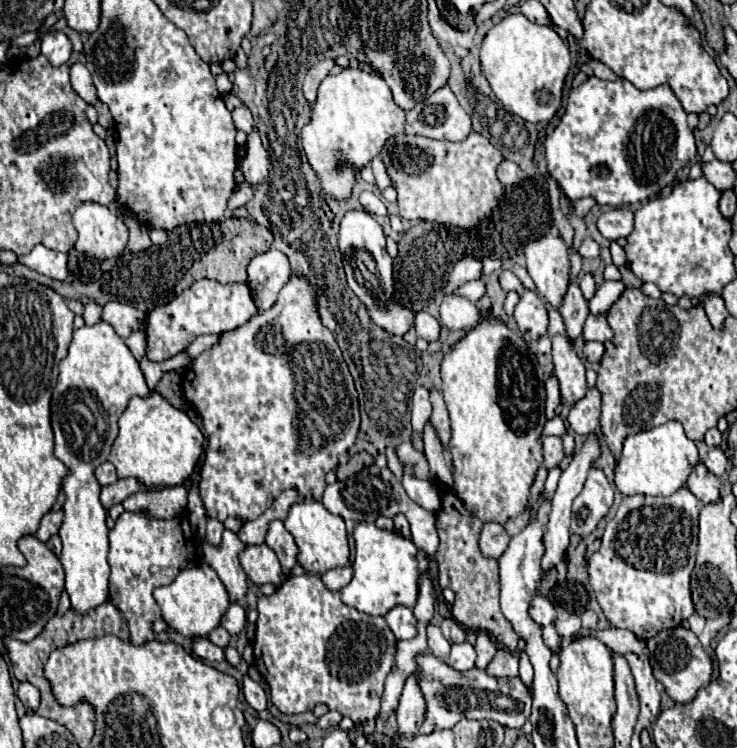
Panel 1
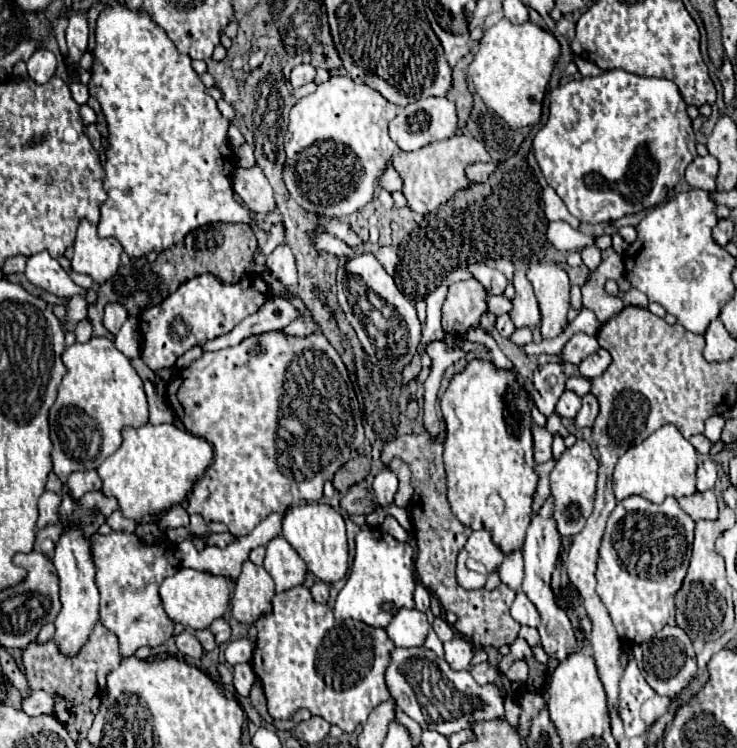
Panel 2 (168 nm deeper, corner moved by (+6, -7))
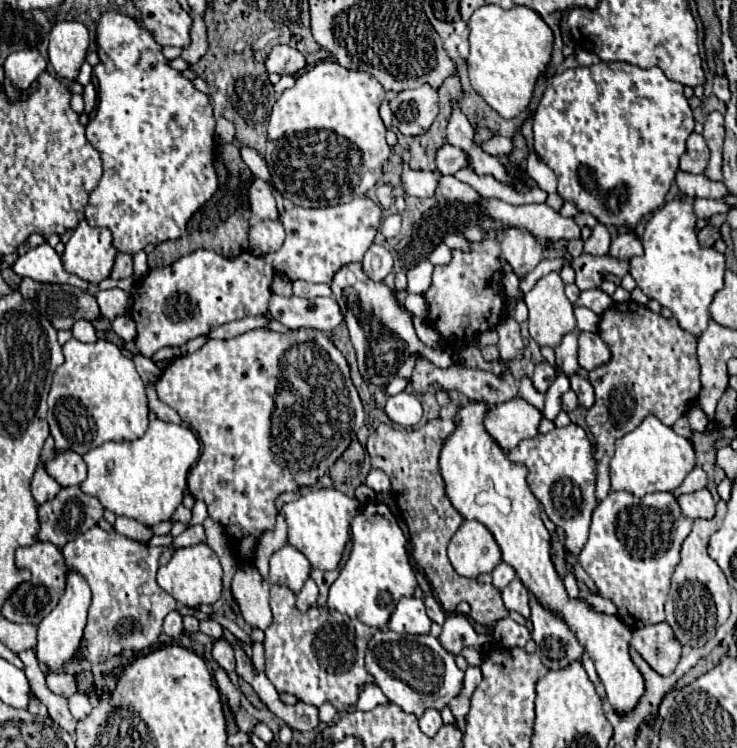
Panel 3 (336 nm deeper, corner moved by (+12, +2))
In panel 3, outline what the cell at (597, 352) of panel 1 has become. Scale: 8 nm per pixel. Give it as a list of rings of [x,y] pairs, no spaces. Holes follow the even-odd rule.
[[[582,332],[578,334],[578,362],[584,370],[594,370],[596,366],[604,366],[610,360],[610,350],[598,334]]]

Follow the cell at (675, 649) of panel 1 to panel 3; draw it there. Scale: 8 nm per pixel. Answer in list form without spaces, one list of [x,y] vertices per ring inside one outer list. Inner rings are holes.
[[[668,622],[634,630],[630,646],[634,646],[660,676],[668,676],[674,672],[682,652],[682,646],[674,638],[674,632]]]

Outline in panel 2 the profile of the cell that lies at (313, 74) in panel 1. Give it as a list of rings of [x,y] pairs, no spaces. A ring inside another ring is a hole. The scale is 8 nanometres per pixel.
[[[298,65],[290,73],[290,83],[294,87],[302,87],[302,85],[314,81],[314,77],[316,77],[316,69],[312,65]]]

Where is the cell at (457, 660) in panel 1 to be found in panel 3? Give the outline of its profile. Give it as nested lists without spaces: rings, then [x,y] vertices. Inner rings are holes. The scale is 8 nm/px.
[[[450,614],[442,626],[442,634],[438,636],[440,644],[452,654],[460,654],[464,646],[474,646],[476,650],[488,650],[484,644],[488,644],[488,636],[480,636],[474,632],[470,620],[464,614]]]

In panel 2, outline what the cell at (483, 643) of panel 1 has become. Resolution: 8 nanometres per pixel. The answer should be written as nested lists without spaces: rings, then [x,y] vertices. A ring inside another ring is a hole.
[[[488,661],[486,663],[478,663],[478,665],[472,665],[470,667],[470,673],[476,679],[476,683],[480,683],[480,685],[492,683],[496,679],[496,671],[494,671],[494,667]]]

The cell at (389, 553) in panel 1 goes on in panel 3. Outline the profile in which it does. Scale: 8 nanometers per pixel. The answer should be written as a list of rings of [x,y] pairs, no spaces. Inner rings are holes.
[[[370,502],[352,520],[352,552],[340,576],[330,586],[328,608],[358,618],[370,628],[384,628],[400,598],[412,596],[416,576],[408,556],[408,538],[400,530],[394,514],[382,502]]]

